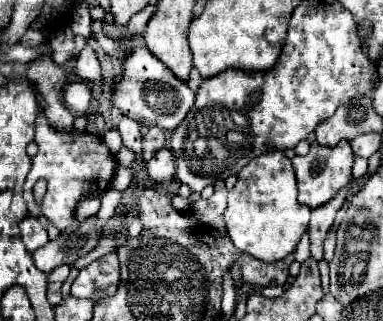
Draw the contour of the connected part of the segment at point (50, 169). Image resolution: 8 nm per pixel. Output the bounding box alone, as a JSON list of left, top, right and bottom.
[24,112,116,232]

